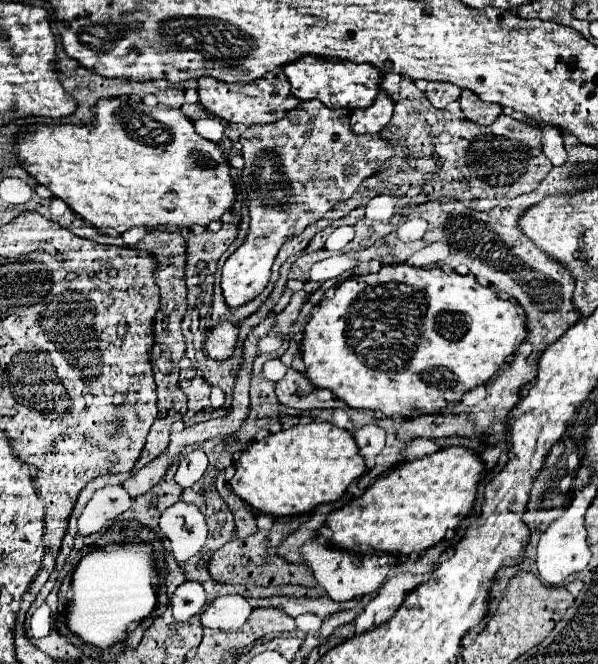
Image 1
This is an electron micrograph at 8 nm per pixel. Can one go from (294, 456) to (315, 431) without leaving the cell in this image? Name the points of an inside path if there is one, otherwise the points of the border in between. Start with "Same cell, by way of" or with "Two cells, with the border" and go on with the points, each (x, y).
Same cell, by way of (293, 449), (308, 445)

